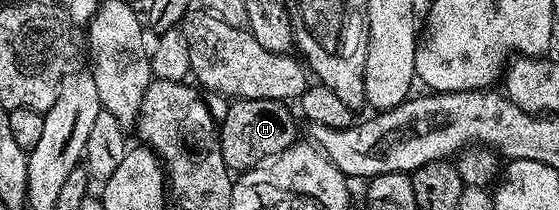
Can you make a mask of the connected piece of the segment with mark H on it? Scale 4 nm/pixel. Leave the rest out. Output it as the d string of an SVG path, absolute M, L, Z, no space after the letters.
M235 99L231 104L234 105L227 110L226 117L220 120L220 127L216 132L222 161L231 173L247 172L249 168L280 154L295 143L294 120L283 101Z

